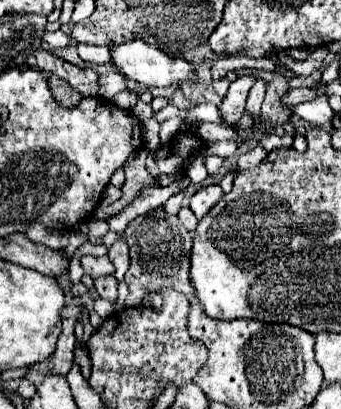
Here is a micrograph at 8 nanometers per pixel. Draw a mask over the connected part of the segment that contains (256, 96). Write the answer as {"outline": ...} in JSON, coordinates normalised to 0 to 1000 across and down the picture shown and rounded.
{"outline":[[[754,196],[748,210],[742,210],[736,225],[730,225],[724,259],[718,259],[718,269],[742,284],[742,293],[754,293],[754,289],[765,284],[765,249],[771,249],[771,235],[777,235],[777,200]]]}

